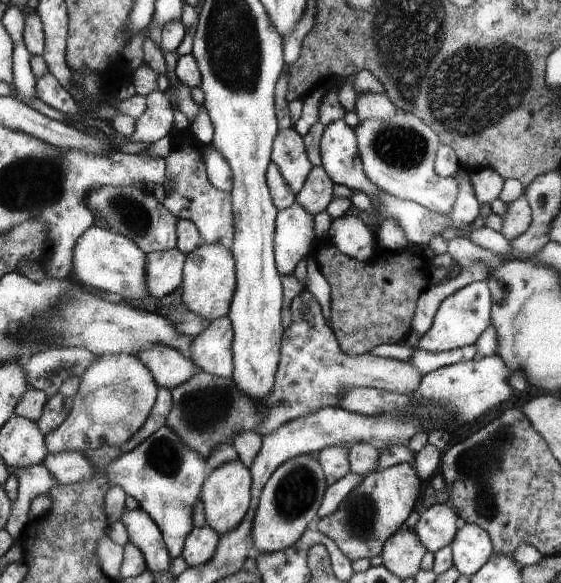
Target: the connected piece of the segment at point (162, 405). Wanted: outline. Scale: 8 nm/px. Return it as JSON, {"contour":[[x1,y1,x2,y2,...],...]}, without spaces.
{"contour":[[158,387,158,397,156,397,156,403,154,403,154,407,152,407,152,411,150,411,150,417,148,417,146,423,144,423,126,443,122,443,118,449,120,449,122,453,128,453,128,451,132,451,134,447,138,447,144,439,148,439,152,433,156,433,160,427,164,427,170,409,172,409,170,389]]}

